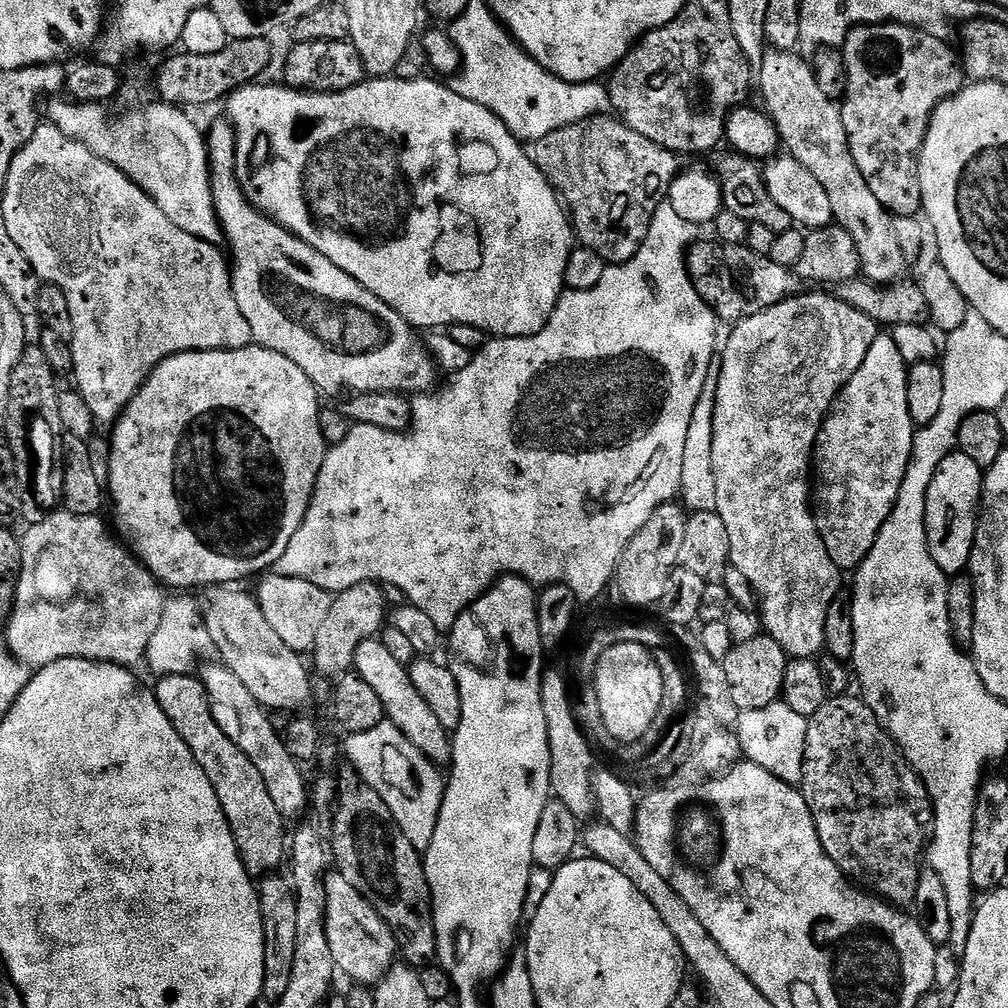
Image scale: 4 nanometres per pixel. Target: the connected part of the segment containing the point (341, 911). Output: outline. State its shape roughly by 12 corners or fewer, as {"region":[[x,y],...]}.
{"region":[[340,872],[324,877],[332,961],[375,985],[396,937]]}

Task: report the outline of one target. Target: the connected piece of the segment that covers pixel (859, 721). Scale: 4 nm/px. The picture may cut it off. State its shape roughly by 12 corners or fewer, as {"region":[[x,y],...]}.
{"region":[[863,699],[810,717],[798,788],[849,881],[915,901],[934,820]]}

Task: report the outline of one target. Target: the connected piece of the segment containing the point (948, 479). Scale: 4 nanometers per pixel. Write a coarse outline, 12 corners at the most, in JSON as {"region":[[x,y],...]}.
{"region":[[945,455],[926,490],[930,558],[945,577],[967,569],[985,473]]}

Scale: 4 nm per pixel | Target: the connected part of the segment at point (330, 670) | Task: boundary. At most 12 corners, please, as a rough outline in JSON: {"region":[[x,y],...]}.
{"region":[[379,583],[350,586],[318,626],[316,668],[353,667],[385,627]]}

